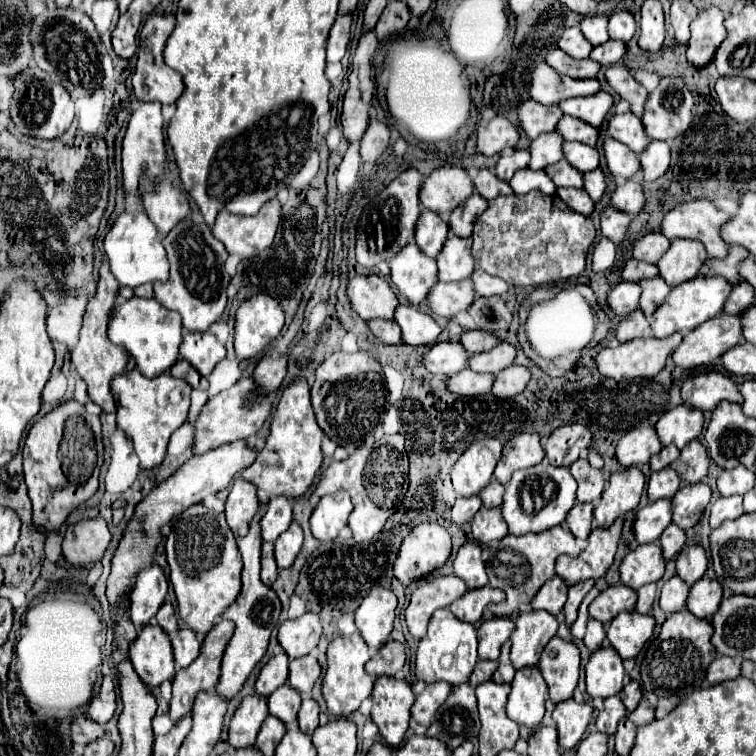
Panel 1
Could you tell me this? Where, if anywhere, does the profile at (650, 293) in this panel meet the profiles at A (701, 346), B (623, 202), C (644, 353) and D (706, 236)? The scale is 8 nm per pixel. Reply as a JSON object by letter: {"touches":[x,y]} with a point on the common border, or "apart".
{"A":"apart","B":"apart","C":"apart","D":"apart"}

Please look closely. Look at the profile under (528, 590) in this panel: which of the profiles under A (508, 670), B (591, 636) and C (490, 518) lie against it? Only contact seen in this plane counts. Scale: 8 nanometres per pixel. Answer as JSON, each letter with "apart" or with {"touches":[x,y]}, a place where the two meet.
{"A":"apart","B":"apart","C":{"touches":[494,541]}}

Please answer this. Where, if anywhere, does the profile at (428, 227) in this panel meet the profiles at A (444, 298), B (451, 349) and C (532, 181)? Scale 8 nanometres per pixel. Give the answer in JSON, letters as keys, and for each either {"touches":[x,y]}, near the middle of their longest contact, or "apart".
{"A":"apart","B":"apart","C":"apart"}

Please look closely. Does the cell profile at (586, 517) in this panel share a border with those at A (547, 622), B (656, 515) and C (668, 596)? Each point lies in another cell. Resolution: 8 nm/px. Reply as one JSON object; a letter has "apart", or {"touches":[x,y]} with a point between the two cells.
{"A":"apart","B":"apart","C":"apart"}

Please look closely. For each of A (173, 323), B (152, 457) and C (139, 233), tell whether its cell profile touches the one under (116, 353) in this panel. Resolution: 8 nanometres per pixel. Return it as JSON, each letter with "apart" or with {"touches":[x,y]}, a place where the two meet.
{"A":{"touches":[114,342]},"B":{"touches":[110,387]},"C":{"touches":[111,272]}}

